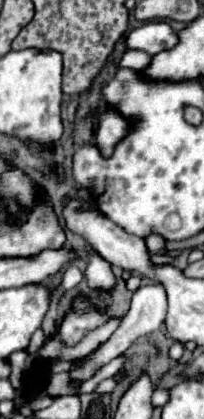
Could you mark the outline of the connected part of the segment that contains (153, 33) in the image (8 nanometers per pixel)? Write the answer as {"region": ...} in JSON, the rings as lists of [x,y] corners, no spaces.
{"region":[[[148,22],[126,36],[126,50],[142,50],[154,56],[164,48],[172,48],[176,42],[176,32],[166,22]]]}

